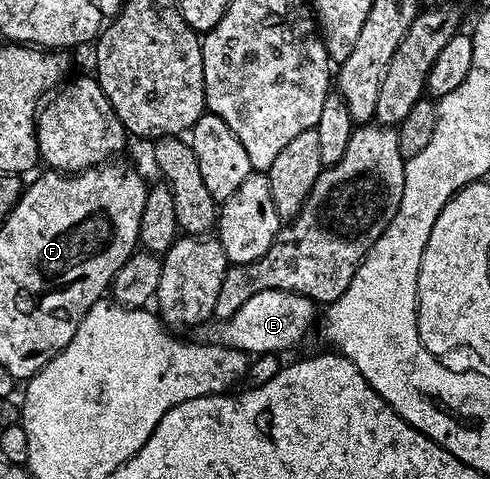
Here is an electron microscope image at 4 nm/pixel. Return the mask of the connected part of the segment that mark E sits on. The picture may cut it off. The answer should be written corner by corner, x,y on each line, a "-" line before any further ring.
266,289
262,293
254,293
250,301
242,304
242,309
230,317
209,322
199,328
199,338
206,343
219,343
221,347
230,347
234,351
242,351
249,357
257,355
274,355
285,353
296,347
304,339
304,334
318,319
318,307
312,300
293,291

